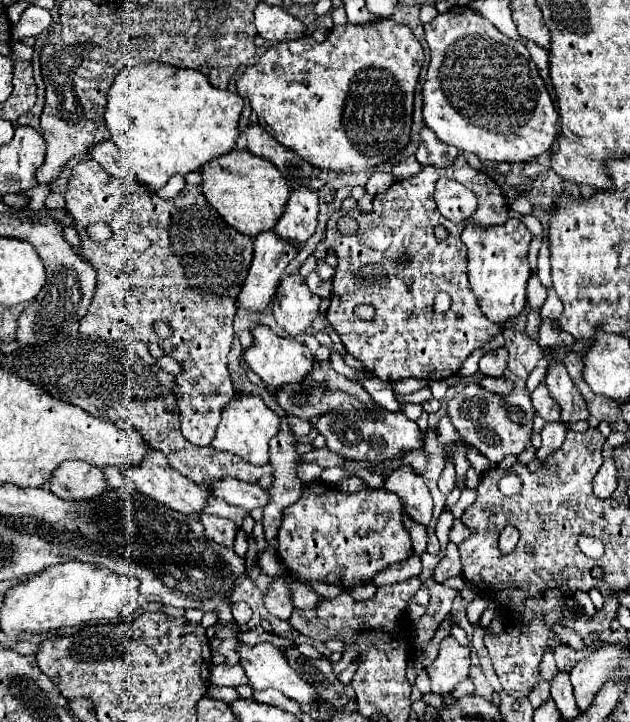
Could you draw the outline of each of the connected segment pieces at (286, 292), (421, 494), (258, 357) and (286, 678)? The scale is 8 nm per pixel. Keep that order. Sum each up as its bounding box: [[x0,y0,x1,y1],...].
[[272,277,320,337],[382,465,432,525],[244,325,314,391],[236,643,318,705]]

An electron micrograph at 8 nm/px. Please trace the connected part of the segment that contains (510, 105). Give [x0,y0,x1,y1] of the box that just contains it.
[424,5,560,163]

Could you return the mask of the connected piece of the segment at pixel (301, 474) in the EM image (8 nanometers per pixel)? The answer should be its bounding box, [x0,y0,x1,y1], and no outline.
[297,463,323,483]

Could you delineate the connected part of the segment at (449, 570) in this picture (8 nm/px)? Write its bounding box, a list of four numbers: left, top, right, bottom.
[434,542,460,583]

